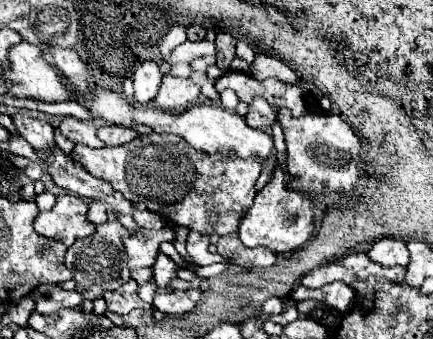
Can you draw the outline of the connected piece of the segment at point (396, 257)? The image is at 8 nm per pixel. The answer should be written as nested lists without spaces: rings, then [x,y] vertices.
[[[381,238],[375,240],[371,250],[367,252],[367,258],[379,266],[407,266],[407,248],[405,242],[399,238]]]

